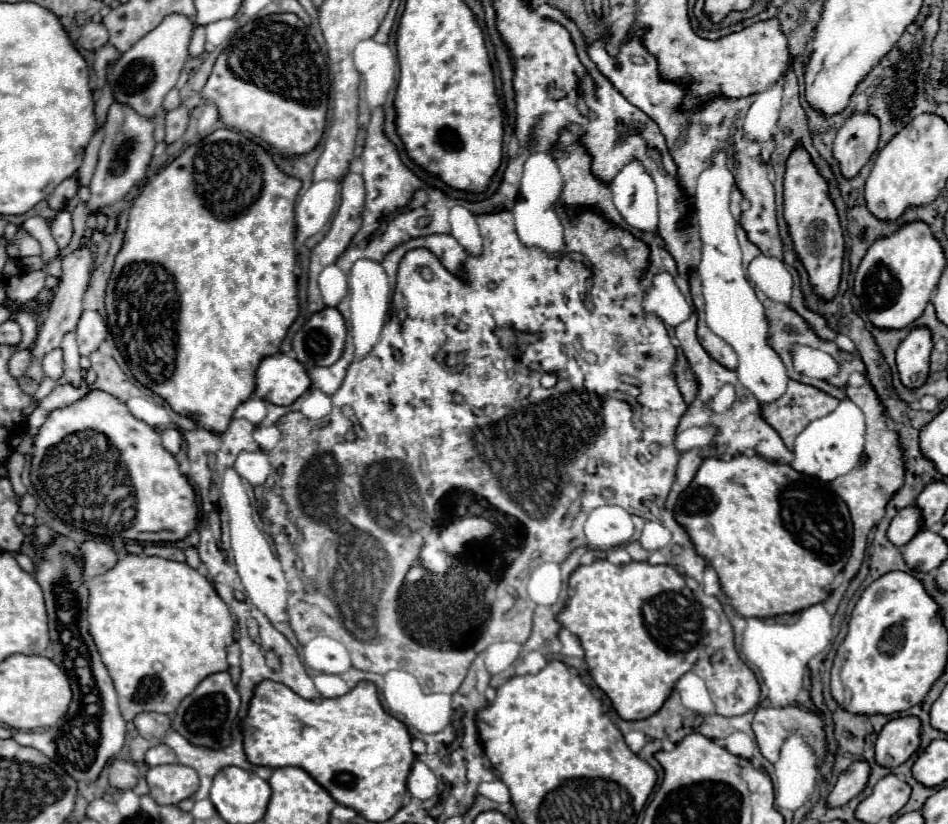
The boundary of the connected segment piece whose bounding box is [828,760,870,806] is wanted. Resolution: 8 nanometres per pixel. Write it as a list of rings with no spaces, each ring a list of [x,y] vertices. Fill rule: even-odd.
[[[866,760],[854,762],[844,774],[840,774],[834,790],[828,796],[828,806],[844,806],[852,798],[856,798],[868,784],[870,764]]]

